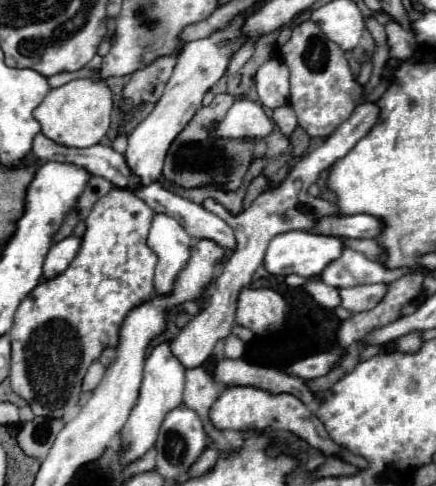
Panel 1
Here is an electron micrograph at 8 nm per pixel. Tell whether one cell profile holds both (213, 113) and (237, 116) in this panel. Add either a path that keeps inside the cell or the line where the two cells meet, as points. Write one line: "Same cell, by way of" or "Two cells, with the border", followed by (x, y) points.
Two cells, with the border (238, 97), (237, 102), (228, 110), (224, 121), (216, 124), (211, 129), (211, 135), (233, 139), (264, 139)

